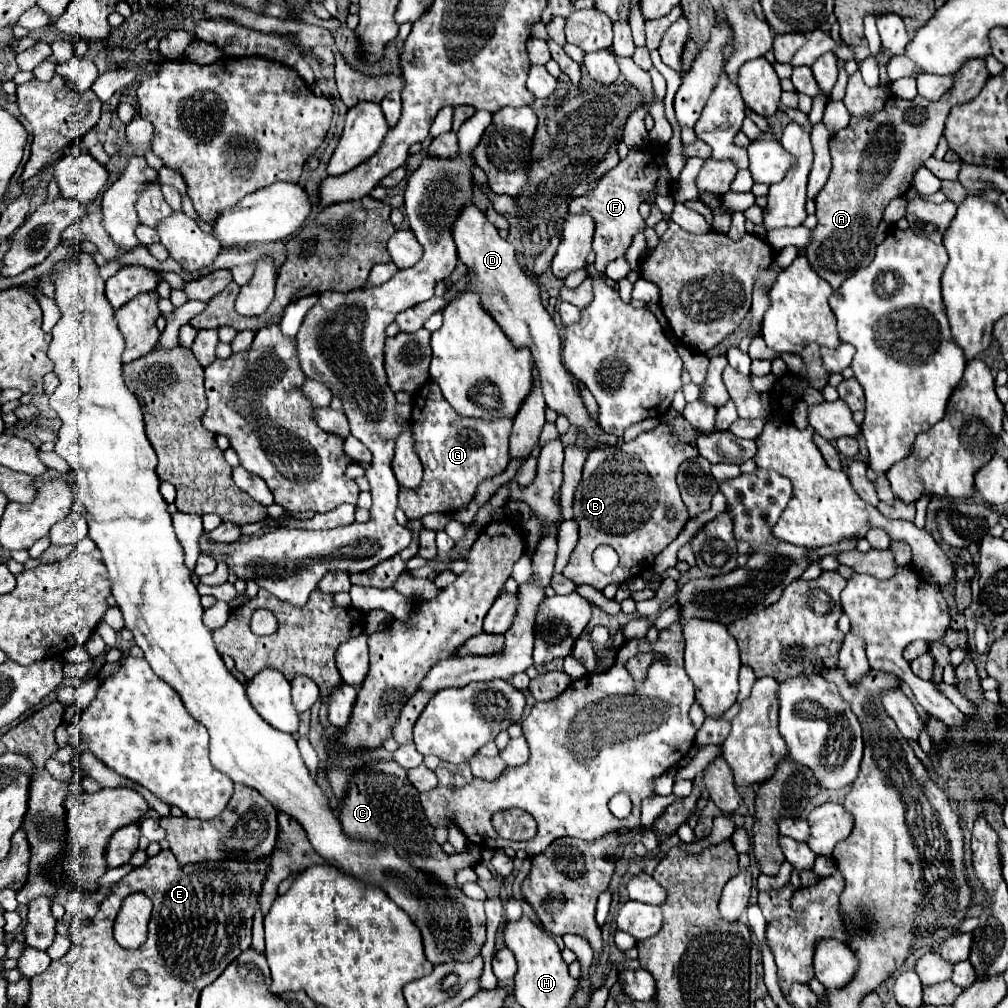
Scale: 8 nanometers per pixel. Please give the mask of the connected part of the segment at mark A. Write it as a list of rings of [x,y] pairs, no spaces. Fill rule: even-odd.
[[[972,58],[954,74],[952,88],[938,102],[930,102],[922,96],[914,100],[892,96],[892,102],[888,102],[880,114],[872,114],[872,118],[852,118],[850,126],[836,132],[830,140],[832,172],[826,186],[816,196],[818,226],[812,230],[812,242],[804,250],[804,256],[832,288],[838,288],[848,274],[872,262],[876,250],[874,234],[884,208],[890,200],[910,190],[914,172],[922,166],[924,158],[934,154],[950,108],[970,102],[988,78],[986,60]],[[906,118],[926,120],[908,122]]]

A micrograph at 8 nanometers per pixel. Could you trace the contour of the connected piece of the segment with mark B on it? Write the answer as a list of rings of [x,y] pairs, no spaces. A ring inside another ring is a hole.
[[[674,420],[670,424],[658,424],[654,430],[642,432],[634,440],[622,442],[618,446],[594,448],[588,454],[588,460],[586,460],[584,472],[582,472],[582,480],[574,494],[574,504],[572,504],[574,518],[572,520],[578,524],[580,538],[564,568],[564,576],[570,578],[574,584],[590,584],[596,590],[604,590],[608,584],[620,584],[624,580],[632,580],[632,578],[638,578],[644,572],[648,572],[654,566],[654,558],[680,534],[680,530],[684,528],[684,524],[688,520],[688,508],[684,506],[684,502],[680,498],[680,490],[676,490],[676,470],[678,470],[680,462],[696,456],[696,452],[698,450],[694,444],[694,430],[684,420]],[[628,460],[638,460],[638,464],[636,466],[626,464]],[[666,506],[674,506],[678,510],[678,516],[672,522],[666,520],[666,516],[664,516]],[[600,544],[612,546],[620,556],[620,564],[612,574],[600,574],[594,568],[592,552]]]

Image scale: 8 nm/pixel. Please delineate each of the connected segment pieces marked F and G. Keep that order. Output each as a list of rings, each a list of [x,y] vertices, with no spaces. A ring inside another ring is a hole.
[[[648,144],[646,150],[630,150],[626,160],[620,160],[616,168],[606,172],[602,180],[598,182],[596,190],[590,192],[588,196],[574,198],[570,202],[570,212],[572,214],[582,214],[588,212],[596,220],[596,232],[594,232],[594,242],[592,248],[596,252],[596,270],[604,272],[606,264],[624,256],[628,246],[632,244],[632,238],[636,232],[644,230],[644,220],[638,214],[640,206],[640,192],[654,192],[654,194],[670,194],[670,182],[668,182],[668,170],[664,162],[664,152],[662,146]]]
[[[426,382],[416,392],[416,404],[412,408],[412,428],[416,438],[416,452],[424,464],[424,478],[418,488],[399,489],[398,508],[406,514],[408,520],[418,520],[432,512],[456,512],[458,508],[466,506],[474,496],[478,486],[484,480],[490,480],[502,474],[510,462],[508,456],[508,438],[512,432],[512,418],[496,418],[496,420],[482,420],[482,418],[468,418],[460,416],[440,394],[440,386],[436,382]]]

